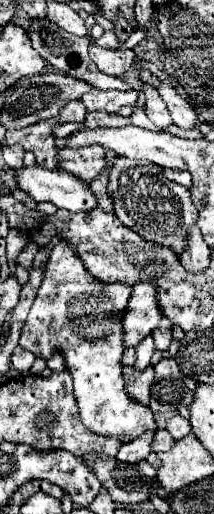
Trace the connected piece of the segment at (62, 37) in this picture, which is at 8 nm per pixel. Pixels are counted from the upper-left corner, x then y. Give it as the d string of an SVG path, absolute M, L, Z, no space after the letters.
M33 18L29 28L29 38L31 42L35 44L35 50L51 64L55 66L57 70L63 70L65 74L69 76L75 76L79 80L85 80L89 82L91 86L99 88L99 90L131 90L129 84L125 84L123 80L119 78L113 78L113 76L107 76L103 72L99 72L99 68L93 64L93 60L89 58L89 40L87 38L79 38L79 36L71 36L69 32L63 32L63 28L59 28L57 24L51 24L51 20L47 18Z

